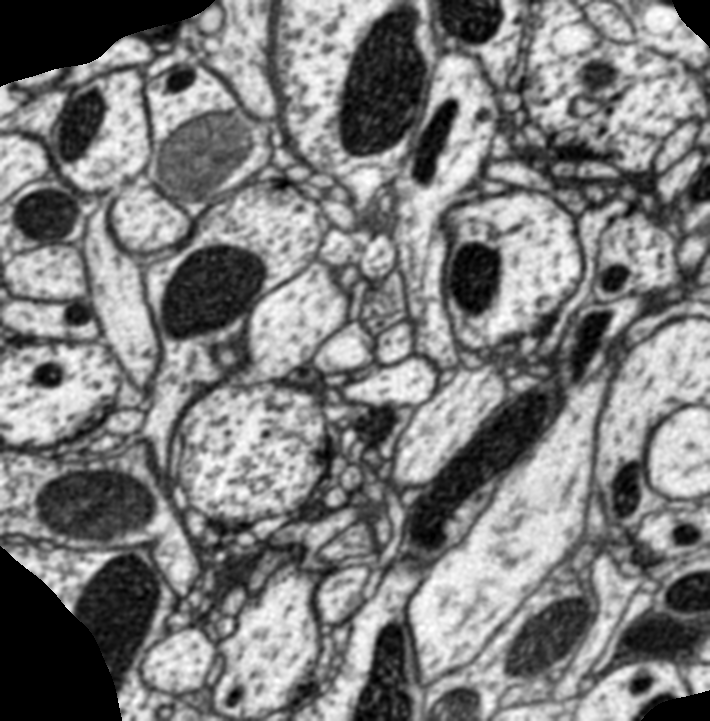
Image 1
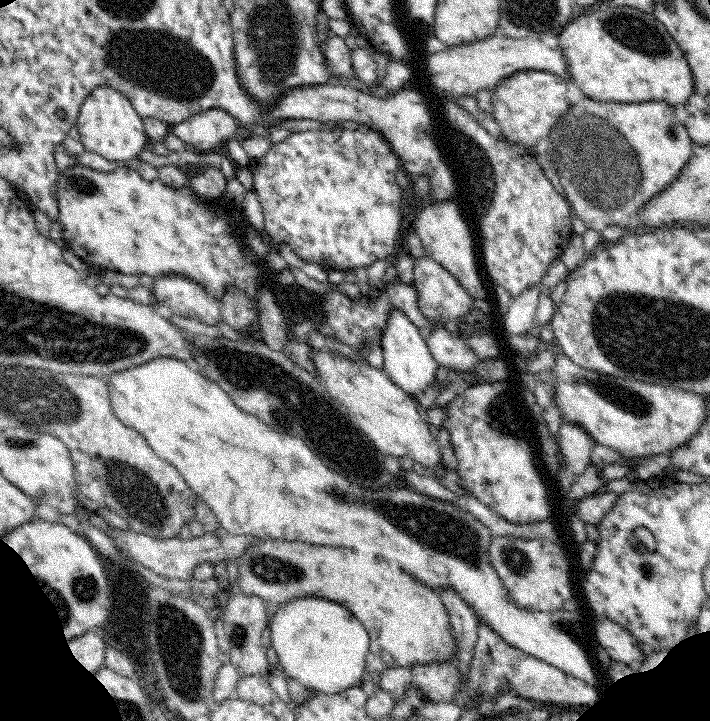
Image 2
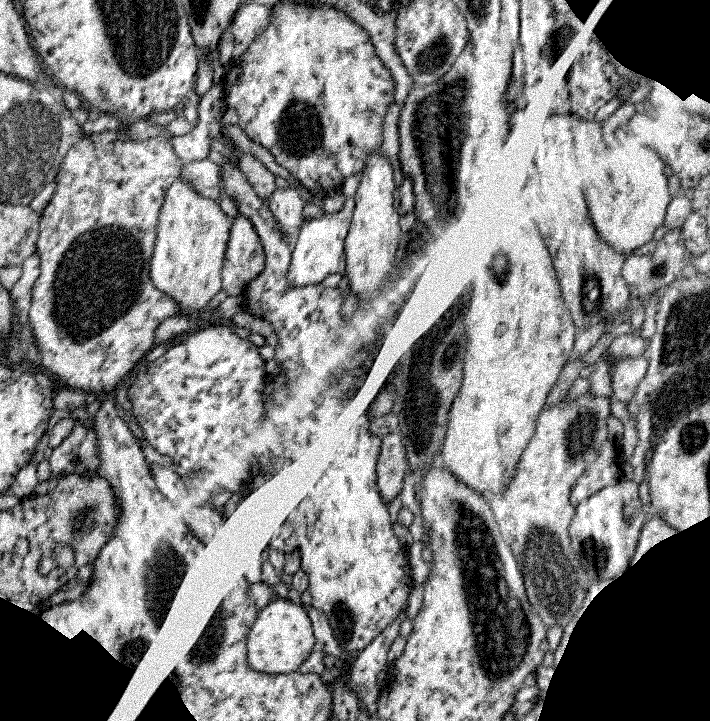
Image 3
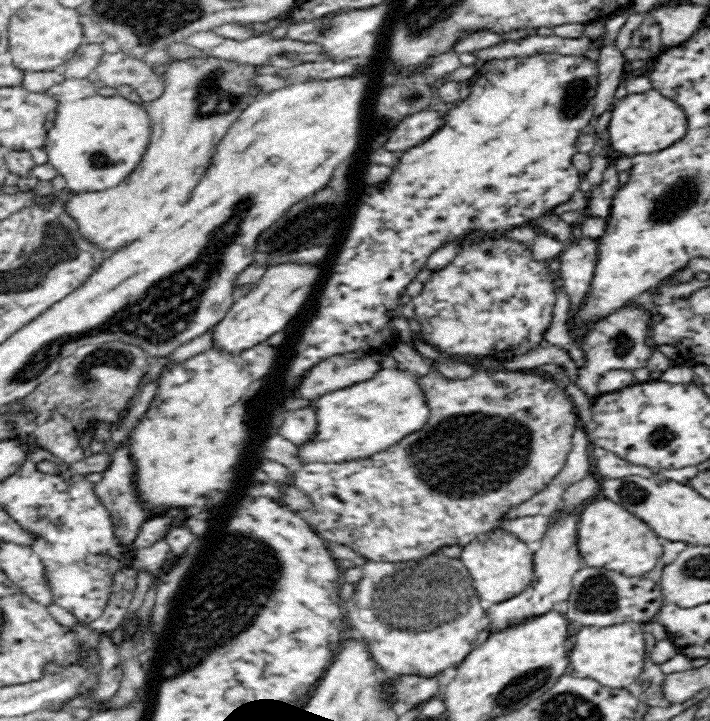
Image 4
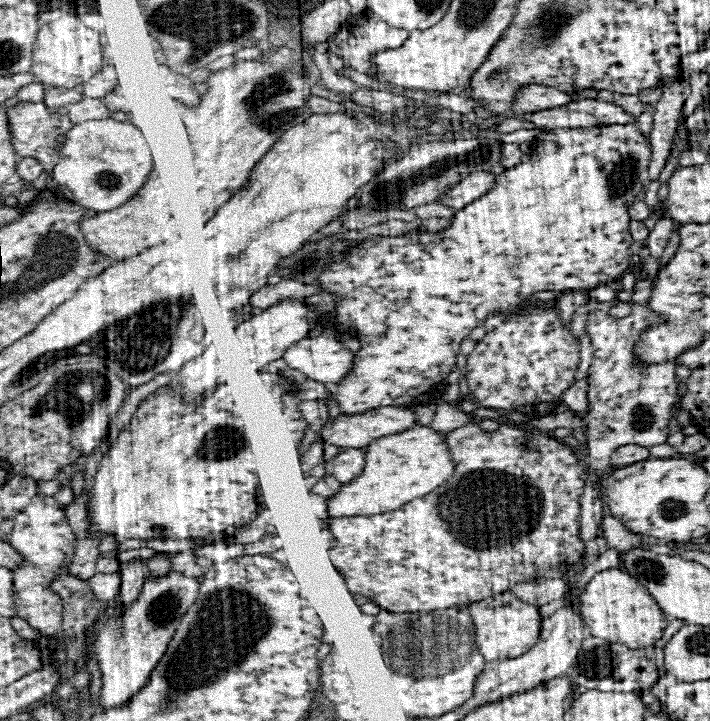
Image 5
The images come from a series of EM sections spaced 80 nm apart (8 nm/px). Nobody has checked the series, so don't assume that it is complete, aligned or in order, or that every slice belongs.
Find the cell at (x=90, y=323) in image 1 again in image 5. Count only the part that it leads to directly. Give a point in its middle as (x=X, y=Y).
(x=687, y=590)

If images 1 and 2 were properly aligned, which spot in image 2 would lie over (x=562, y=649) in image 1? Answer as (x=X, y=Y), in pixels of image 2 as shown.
(x=125, y=509)

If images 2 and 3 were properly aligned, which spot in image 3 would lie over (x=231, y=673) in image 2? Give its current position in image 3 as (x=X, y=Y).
(x=692, y=260)

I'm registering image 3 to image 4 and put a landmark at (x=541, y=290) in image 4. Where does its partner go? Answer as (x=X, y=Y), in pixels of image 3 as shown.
(x=173, y=437)

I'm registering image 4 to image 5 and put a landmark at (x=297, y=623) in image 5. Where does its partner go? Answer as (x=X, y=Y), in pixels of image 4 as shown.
(x=304, y=569)

